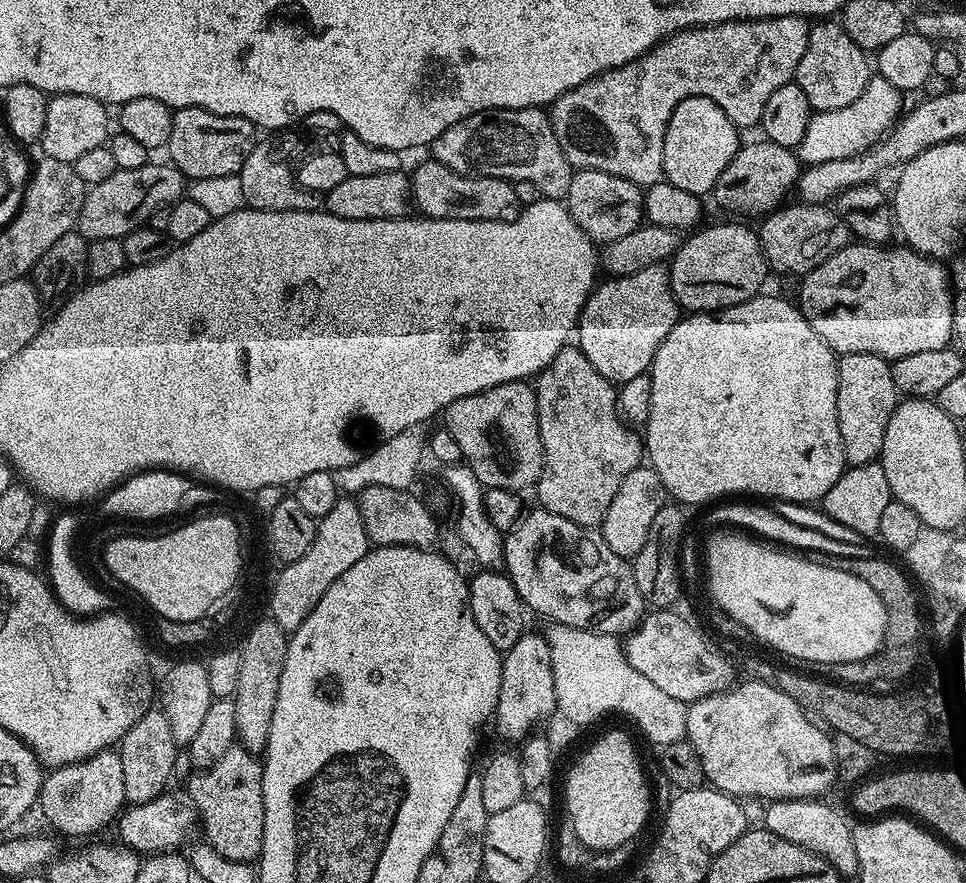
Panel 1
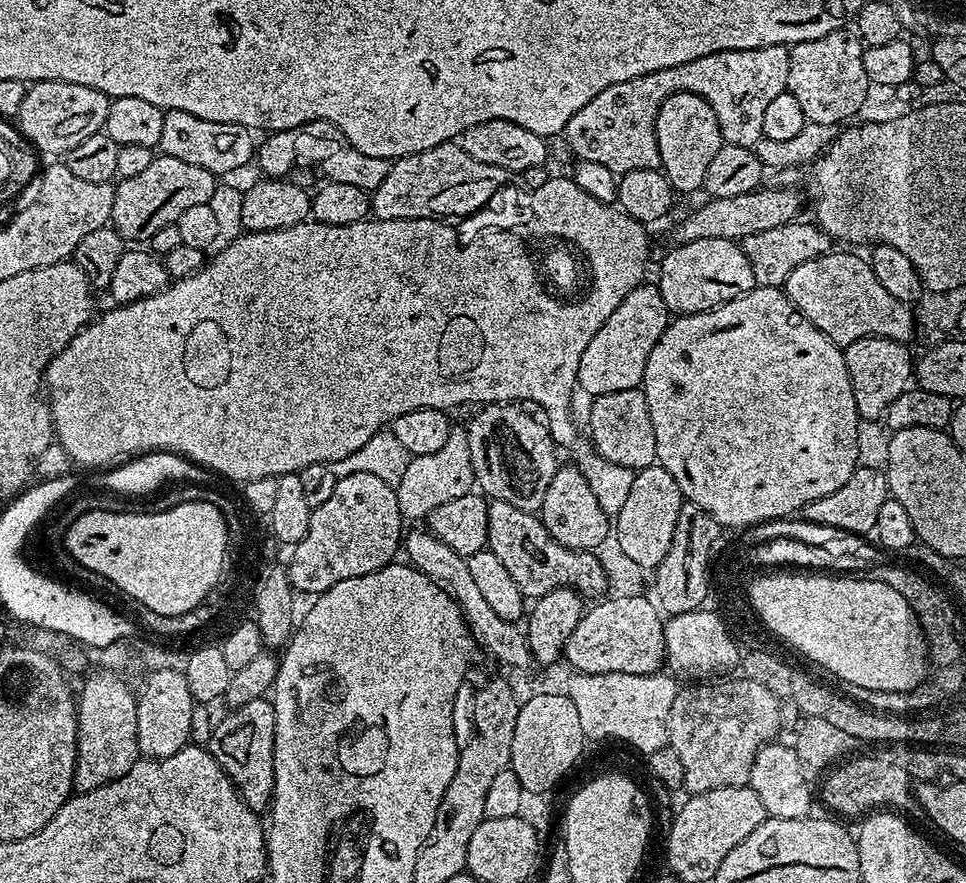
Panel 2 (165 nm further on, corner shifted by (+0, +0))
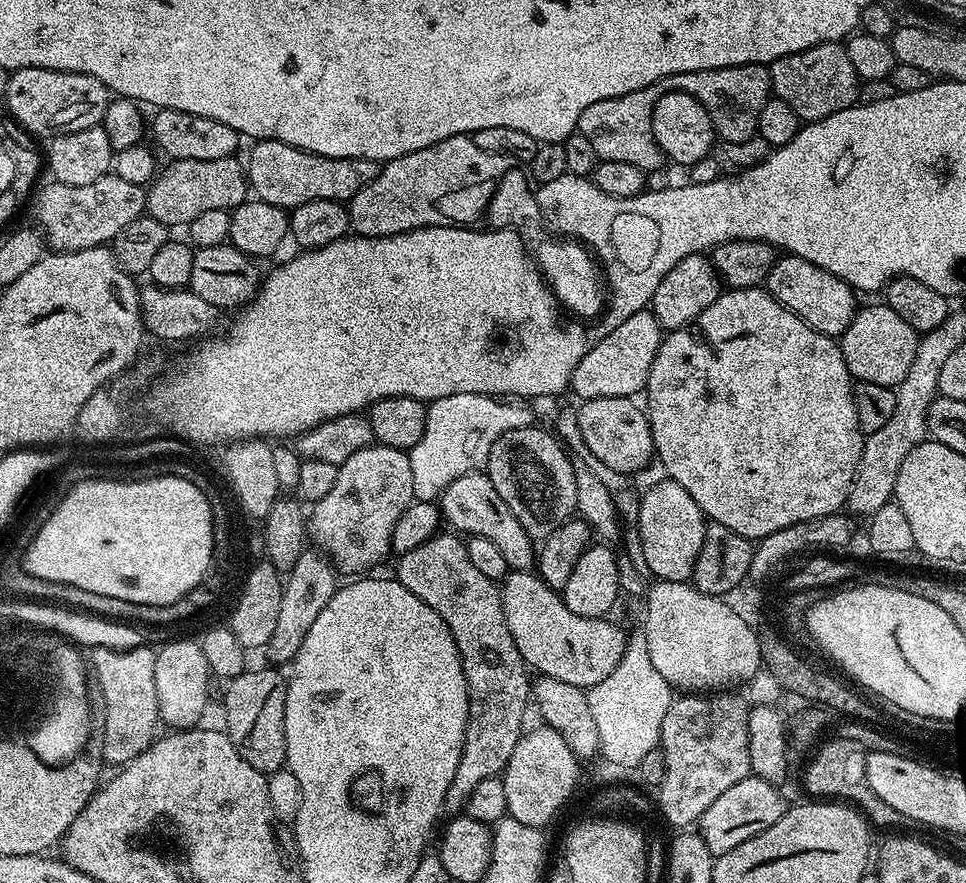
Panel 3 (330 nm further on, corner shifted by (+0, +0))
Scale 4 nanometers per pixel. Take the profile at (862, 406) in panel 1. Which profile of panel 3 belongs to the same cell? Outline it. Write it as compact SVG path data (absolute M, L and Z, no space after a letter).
M879 303L872 304L869 308L861 307L850 326L846 326L838 343L853 381L874 382L878 386L895 389L902 382L902 378L910 374L918 334L912 329L910 322L898 318L898 314L894 314L894 310L890 310L887 303Z

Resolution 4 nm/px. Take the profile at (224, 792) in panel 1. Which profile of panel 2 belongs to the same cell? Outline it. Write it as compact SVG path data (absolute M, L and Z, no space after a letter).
M265 698L263 700L254 700L252 702L246 702L244 706L238 706L237 708L231 709L227 713L229 716L217 726L212 732L212 737L206 741L206 747L208 752L218 762L218 766L222 766L222 770L230 777L232 784L240 792L240 797L246 802L246 806L250 806L258 814L263 813L271 805L272 802L272 791L274 790L274 738L276 737L276 719L274 718L274 706L272 705L271 699Z

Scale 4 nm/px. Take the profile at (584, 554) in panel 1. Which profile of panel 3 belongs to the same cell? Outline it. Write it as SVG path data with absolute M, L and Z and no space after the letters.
M487 471L467 472L462 474L462 478L454 478L454 482L450 482L450 486L446 486L440 493L438 507L443 519L447 523L449 520L453 524L451 527L457 533L481 536L494 542L494 546L498 546L499 552L506 557L509 569L528 570L533 567L533 541L522 526L522 522L518 522L518 518L514 518L510 506L506 506L506 502L502 502L498 490L494 490L494 482L490 482Z

